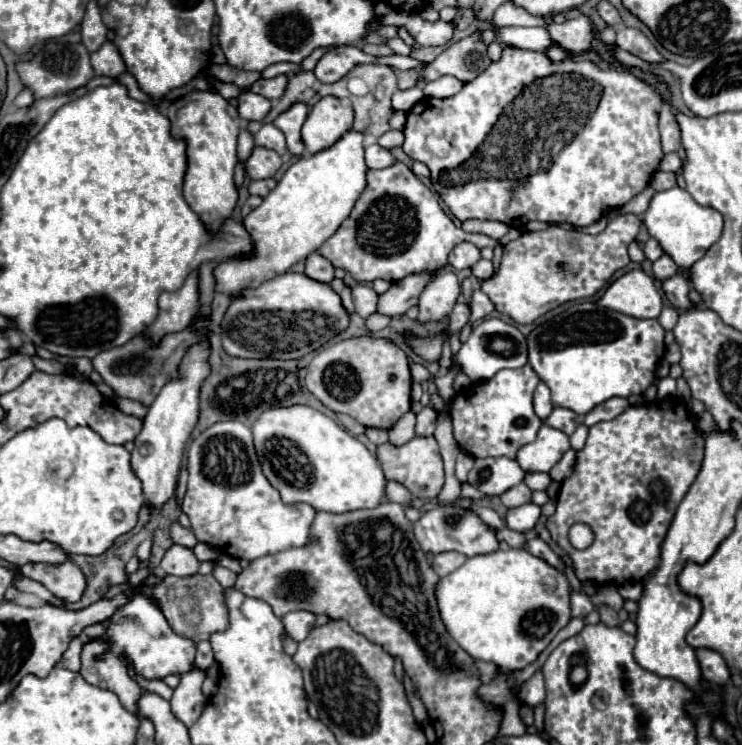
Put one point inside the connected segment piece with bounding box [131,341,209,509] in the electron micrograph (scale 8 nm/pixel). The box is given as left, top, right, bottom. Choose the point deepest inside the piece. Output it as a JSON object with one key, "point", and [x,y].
{"point":[156,459]}

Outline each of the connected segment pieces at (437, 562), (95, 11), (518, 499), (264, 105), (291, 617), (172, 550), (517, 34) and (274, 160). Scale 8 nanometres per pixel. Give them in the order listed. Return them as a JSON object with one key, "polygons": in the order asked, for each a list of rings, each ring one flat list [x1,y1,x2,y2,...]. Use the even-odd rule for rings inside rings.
{"polygons":[[[455,551,439,553,439,555,435,555,435,559,433,559,433,569,435,569,435,573,437,573,439,577,445,577,447,573,459,569,459,565,463,565,465,559,467,559,465,555,455,553]],[[91,1,91,5,87,5,85,9,85,17,81,21,81,41,89,51,97,51,101,47,101,43,107,39,107,25,103,25,103,17,101,17,101,7,95,5,95,1]],[[519,483,515,487,511,487,507,493,501,495,501,503,505,507,519,507,519,505,525,505,531,501,531,489,525,485,525,483]],[[243,91,239,97,239,115,247,121,261,121,269,109,271,109,271,103,269,99,257,95,257,93,251,93,251,91]],[[295,611,295,613,287,613,283,617,285,635,297,643,309,635,309,631,313,629,313,623,315,623,315,615,307,613,307,611]],[[171,545,161,561,161,571,165,575,189,577,199,571,199,559,193,555,193,551,189,547]],[[501,27,497,41,503,45,533,51,545,51,547,47,555,45,543,27]],[[253,147,247,163,245,163,245,171,251,179,267,179,273,177,277,173,277,169,281,167,281,157,265,147]]]}

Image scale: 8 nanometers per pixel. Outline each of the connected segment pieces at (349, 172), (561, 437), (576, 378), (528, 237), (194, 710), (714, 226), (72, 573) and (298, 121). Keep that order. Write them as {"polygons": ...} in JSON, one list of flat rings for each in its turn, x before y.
{"polygons":[[[357,131,345,133,345,137,329,149,295,161,263,203,243,219,243,227,251,233,255,249,247,257,217,263,213,269,215,291,235,299,239,289,255,289,255,285,261,285,267,277,287,273,295,263,305,261,349,217,365,189,365,173,363,135]],[[543,423,537,433,537,439,529,445,523,445,517,453,517,463,523,471,541,471,547,473,569,449,569,437]],[[577,303,569,305,567,309,563,307,527,335,529,365,551,389,555,407,567,407,579,415,587,415,595,405,611,397,643,393,651,383,655,383,655,367,665,353,663,335,665,329,657,319,635,319,617,311,603,309,597,303]],[[619,215,619,217,611,219,607,229,601,231,599,235,583,235,583,233,565,231,559,227,549,227,549,229,537,231,537,233,525,231,519,239,509,241,503,247,503,257,501,257,499,269,495,271,495,275,491,279,483,281,481,291,489,295,489,299,493,301,493,305,499,313,511,317,517,323,533,323,537,317,545,315,547,311,551,311,567,301,595,295,611,279,611,275,617,269,621,269,629,263,627,245,637,237,639,225,641,225,641,221,637,215]],[[193,665,191,673,183,673,181,683,177,685,177,689,171,697,171,711,187,727,191,727,199,719,199,715,207,703,203,691,201,691,203,681,205,681,205,671,199,669,197,665]],[[673,187,661,193,655,193,655,197,649,203,649,209,643,215,643,221,649,229,649,235,659,241,663,251,671,255,671,259,685,271,707,253,707,249,719,239,723,229,723,215,715,213,715,209,707,209,699,205,685,189]],[[65,561,61,565,27,563,27,565,21,565,19,571,25,577,31,577,31,579,43,583,53,595,57,595,69,603,79,601,87,587,87,579,85,579,83,571,73,561]],[[299,103,299,105,291,105,291,109,283,111,273,123,277,129,281,129,287,137,287,149,293,155,301,155,305,151,303,139,301,139,301,127,305,123,309,115,309,107]]]}

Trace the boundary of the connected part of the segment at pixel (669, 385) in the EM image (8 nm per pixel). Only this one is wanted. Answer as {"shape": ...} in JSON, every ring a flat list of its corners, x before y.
{"shape":[[665,377,659,381,657,385,657,399,667,399,667,397,675,397,677,389,675,389,675,379]]}

